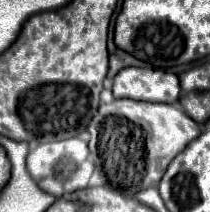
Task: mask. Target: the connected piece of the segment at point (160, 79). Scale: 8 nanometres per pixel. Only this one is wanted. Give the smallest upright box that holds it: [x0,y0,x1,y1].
[113,68,179,104]

